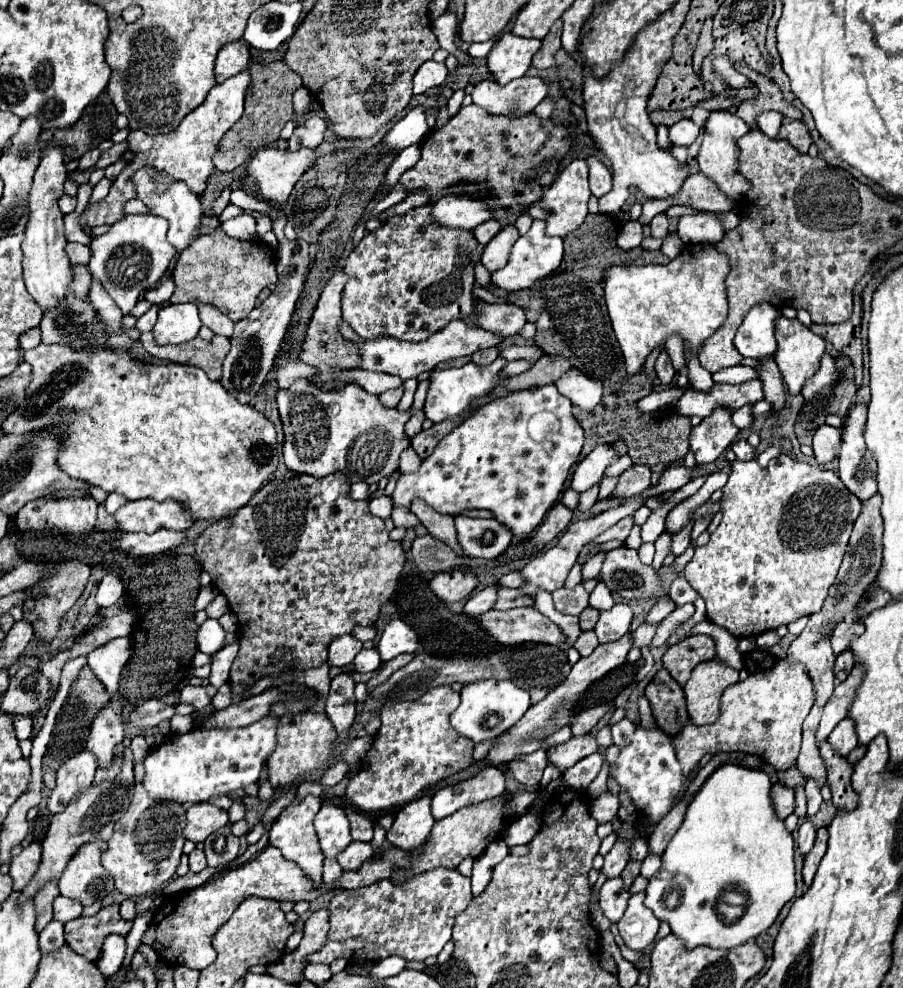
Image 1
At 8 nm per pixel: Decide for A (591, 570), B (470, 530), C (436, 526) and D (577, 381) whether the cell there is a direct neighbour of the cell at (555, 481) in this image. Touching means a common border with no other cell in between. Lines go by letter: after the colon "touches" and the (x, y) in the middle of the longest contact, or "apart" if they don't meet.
A: apart
B: touches (506, 526)
C: touches (431, 507)
D: touches (563, 395)

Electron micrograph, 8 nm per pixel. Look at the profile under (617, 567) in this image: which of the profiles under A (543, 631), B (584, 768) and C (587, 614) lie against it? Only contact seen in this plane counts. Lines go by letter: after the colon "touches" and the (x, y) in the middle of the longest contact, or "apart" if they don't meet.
A: apart
B: apart
C: apart

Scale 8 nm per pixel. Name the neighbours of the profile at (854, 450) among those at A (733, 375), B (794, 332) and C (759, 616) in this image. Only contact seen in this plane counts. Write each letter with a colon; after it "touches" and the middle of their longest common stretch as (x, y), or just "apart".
A: apart
B: apart
C: touches (847, 488)

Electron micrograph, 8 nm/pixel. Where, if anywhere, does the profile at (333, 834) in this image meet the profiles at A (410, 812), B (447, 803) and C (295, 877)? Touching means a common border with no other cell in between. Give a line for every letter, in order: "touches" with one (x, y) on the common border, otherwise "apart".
A: apart
B: apart
C: apart

